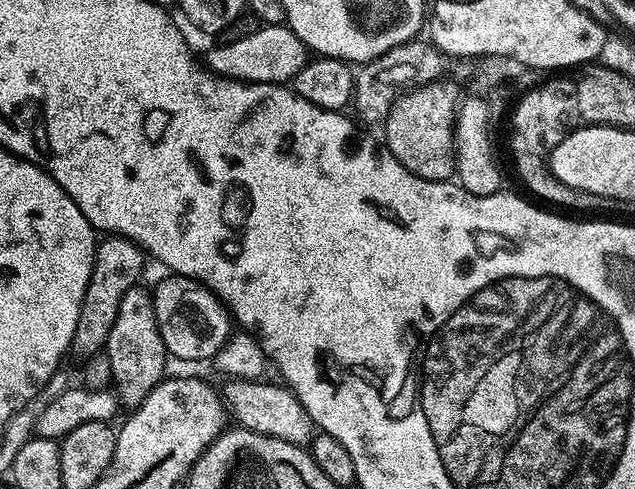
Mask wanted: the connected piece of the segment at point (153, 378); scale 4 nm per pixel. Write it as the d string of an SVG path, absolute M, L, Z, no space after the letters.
M133 288L130 292L126 292L126 296L122 296L122 300L118 304L118 320L114 320L114 328L110 328L110 336L106 353L110 360L110 368L112 369L112 381L114 383L114 394L118 399L121 407L135 408L142 404L142 400L146 400L146 396L150 396L150 392L158 383L163 382L166 375L166 362L169 357L168 349L164 347L164 341L160 335L160 325L156 319L156 309L152 303L153 295L148 294L141 288Z

